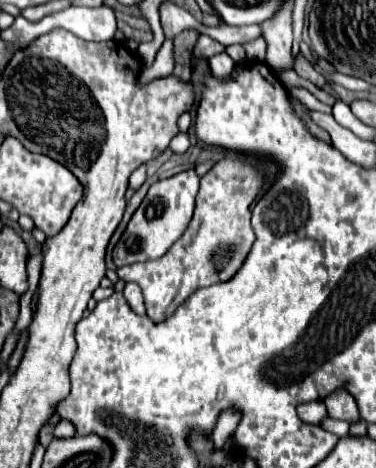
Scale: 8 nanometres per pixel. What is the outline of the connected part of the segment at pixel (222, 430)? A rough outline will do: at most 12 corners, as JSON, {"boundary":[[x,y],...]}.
{"boundary":[[228,409],[220,415],[212,435],[216,450],[223,449],[236,429],[240,413]]}

